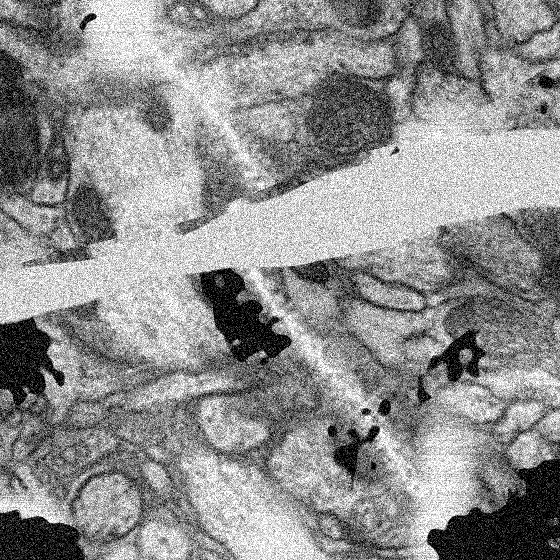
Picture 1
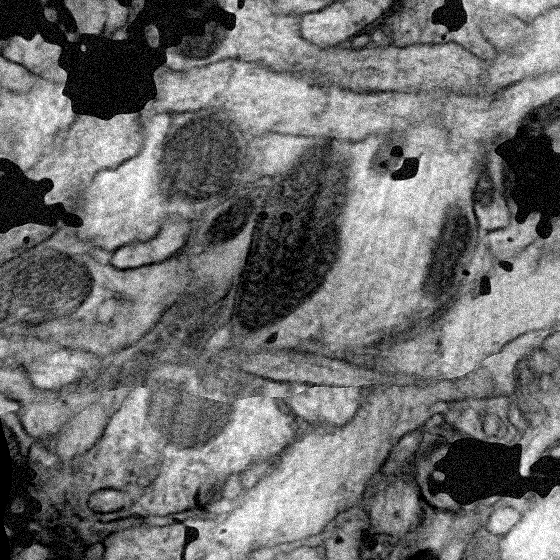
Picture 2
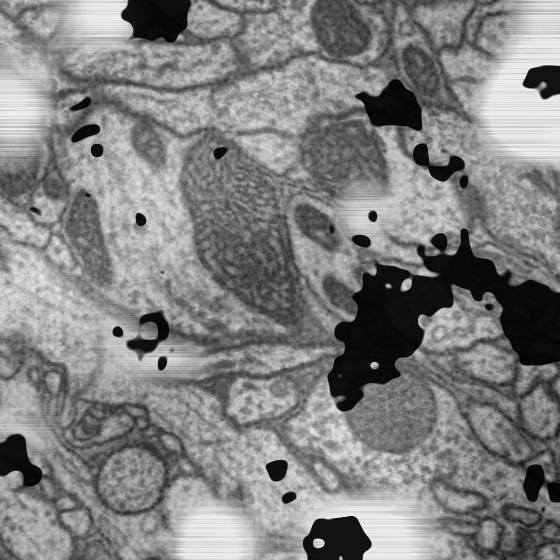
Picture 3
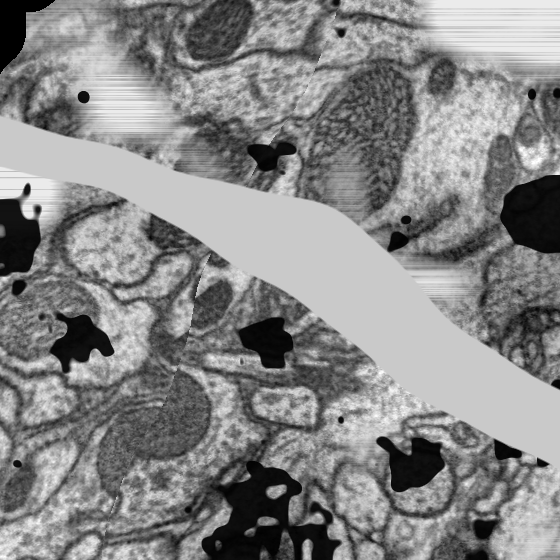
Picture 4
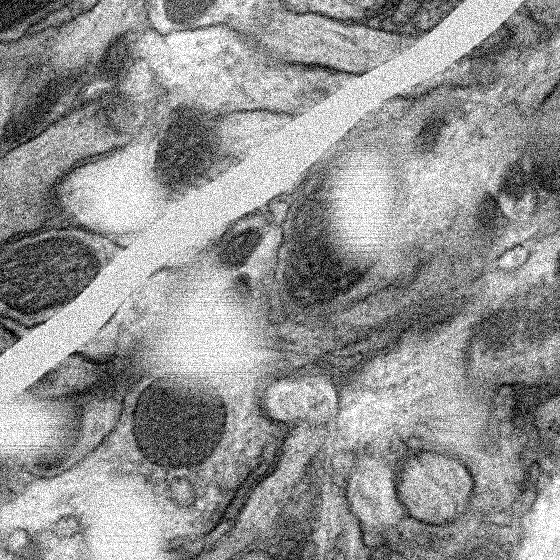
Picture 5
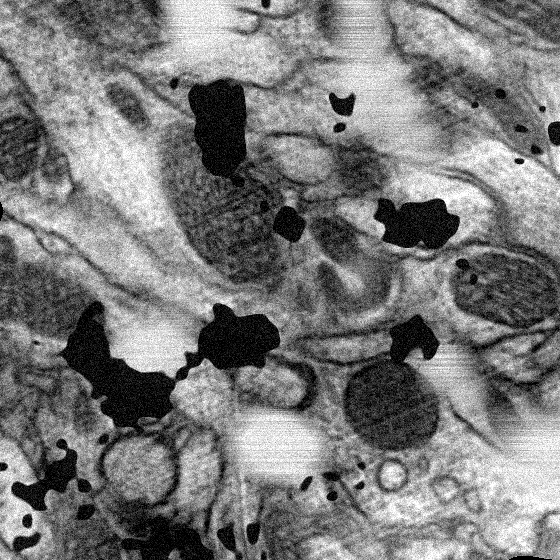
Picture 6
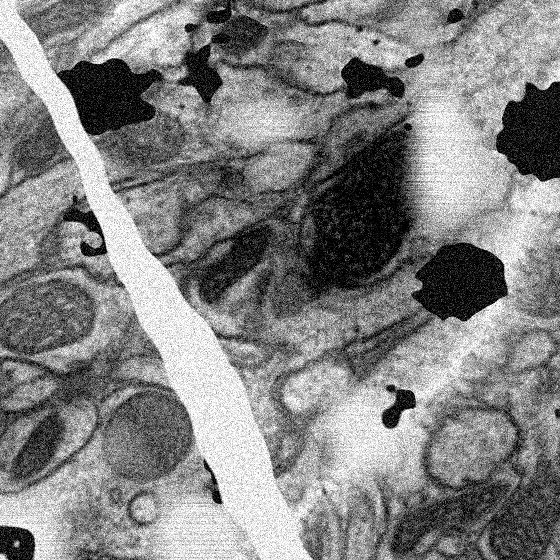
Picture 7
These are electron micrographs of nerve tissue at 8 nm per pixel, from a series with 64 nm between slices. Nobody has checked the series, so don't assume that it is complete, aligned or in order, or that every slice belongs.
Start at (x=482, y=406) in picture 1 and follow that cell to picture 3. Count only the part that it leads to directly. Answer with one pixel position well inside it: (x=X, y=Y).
(x=486, y=362)

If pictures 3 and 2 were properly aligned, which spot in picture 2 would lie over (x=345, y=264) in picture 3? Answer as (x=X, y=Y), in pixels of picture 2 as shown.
(x=193, y=268)

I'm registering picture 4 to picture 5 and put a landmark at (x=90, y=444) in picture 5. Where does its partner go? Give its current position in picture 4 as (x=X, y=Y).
(x=52, y=484)

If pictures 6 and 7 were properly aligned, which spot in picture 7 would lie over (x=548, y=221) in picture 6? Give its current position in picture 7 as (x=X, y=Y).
(x=9, y=243)

